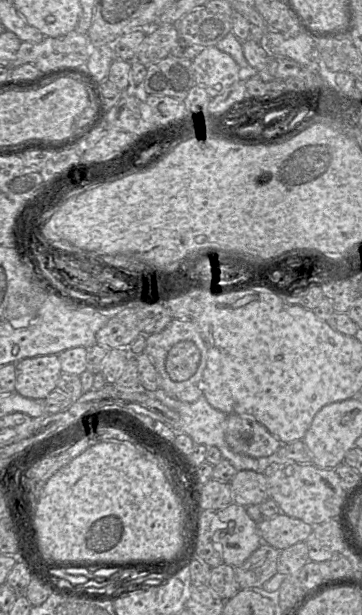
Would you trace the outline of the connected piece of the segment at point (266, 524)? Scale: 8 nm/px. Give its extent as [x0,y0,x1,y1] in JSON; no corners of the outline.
[257,513,314,551]

